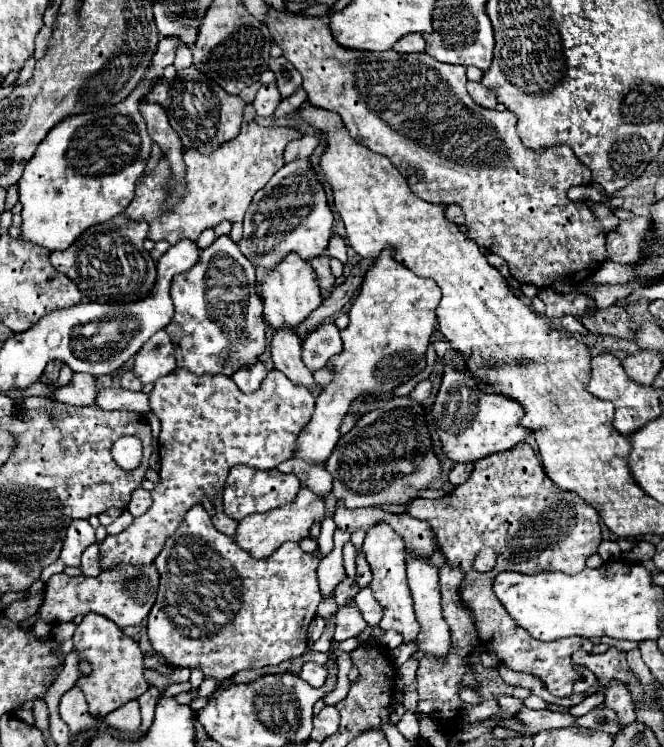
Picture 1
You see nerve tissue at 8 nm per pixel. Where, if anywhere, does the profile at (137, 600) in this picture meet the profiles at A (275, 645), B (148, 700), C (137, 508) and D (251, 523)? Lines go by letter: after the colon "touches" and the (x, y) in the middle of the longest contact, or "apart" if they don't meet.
A: touches (157, 588)
B: apart
C: apart
D: apart

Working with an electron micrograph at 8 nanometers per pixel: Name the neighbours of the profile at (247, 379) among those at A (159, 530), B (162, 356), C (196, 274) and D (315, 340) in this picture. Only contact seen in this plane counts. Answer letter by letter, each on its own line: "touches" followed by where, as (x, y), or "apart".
A: touches (244, 391)
B: apart
C: touches (245, 368)
D: apart

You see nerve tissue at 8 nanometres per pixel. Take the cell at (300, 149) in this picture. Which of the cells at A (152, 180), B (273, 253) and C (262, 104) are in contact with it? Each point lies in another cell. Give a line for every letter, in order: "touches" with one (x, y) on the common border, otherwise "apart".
A: touches (287, 144)
B: touches (297, 158)
C: apart

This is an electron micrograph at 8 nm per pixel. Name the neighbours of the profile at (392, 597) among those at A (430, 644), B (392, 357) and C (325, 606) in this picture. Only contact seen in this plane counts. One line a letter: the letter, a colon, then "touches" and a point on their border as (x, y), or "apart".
A: touches (411, 597)
B: apart
C: apart

